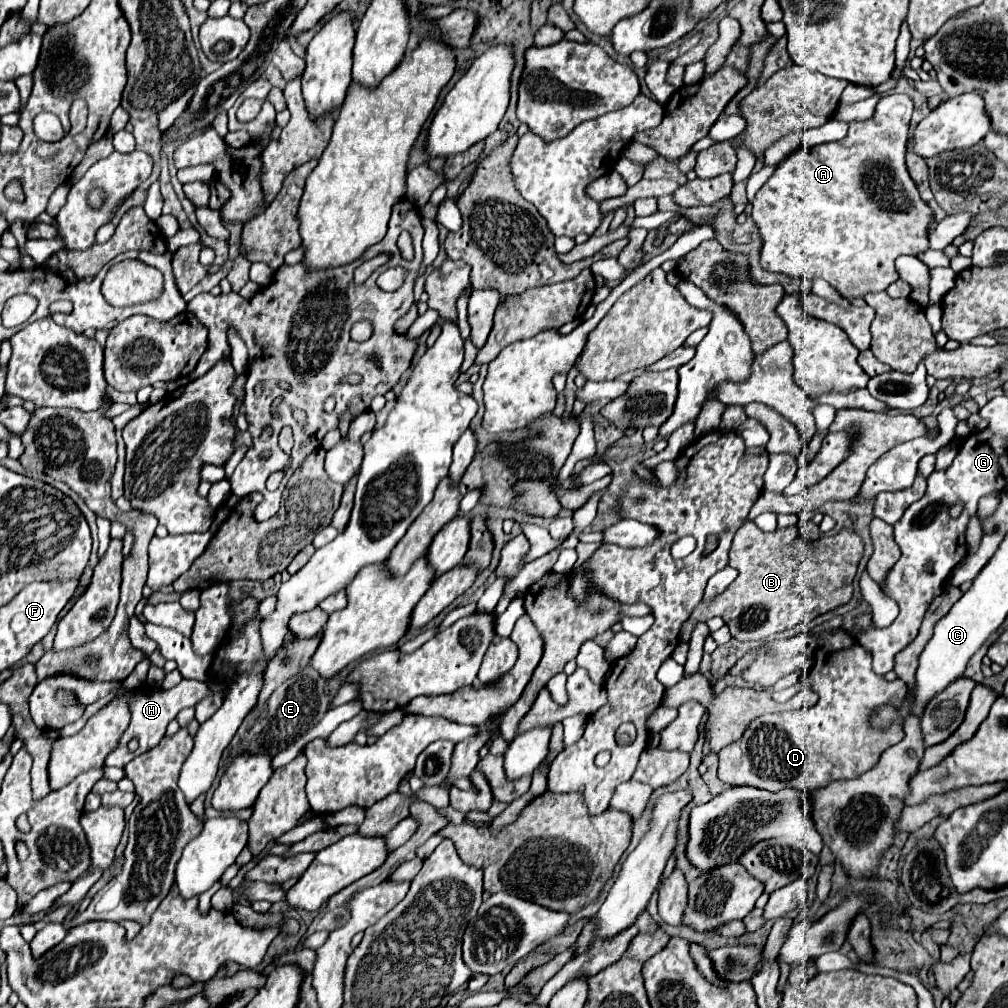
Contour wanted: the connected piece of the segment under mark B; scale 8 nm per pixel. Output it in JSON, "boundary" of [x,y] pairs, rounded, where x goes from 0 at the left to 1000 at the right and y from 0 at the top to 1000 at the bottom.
{"boundary":[[[740,518],[730,528],[724,546],[724,562],[734,567],[732,573],[708,597],[690,601],[690,607],[677,623],[677,637],[683,637],[692,615],[706,611],[716,611],[732,635],[758,635],[839,599],[845,591],[845,575],[855,546],[857,540],[845,526],[800,540],[792,522],[756,528],[746,518]]]}

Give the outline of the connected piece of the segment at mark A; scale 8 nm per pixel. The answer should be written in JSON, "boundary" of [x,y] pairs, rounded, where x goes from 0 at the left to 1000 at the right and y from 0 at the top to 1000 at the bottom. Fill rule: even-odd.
{"boundary":[[[883,93],[877,95],[871,105],[869,111],[863,119],[857,121],[843,121],[843,129],[835,139],[829,141],[819,141],[819,143],[812,143],[808,147],[792,147],[790,151],[782,153],[772,167],[768,169],[768,173],[762,177],[762,181],[752,188],[748,200],[746,200],[746,216],[750,218],[752,226],[754,226],[754,234],[756,234],[756,264],[764,270],[776,270],[782,272],[786,276],[798,276],[802,280],[810,278],[810,276],[817,276],[819,280],[823,280],[829,288],[833,288],[837,294],[841,296],[857,296],[861,290],[875,290],[881,286],[883,280],[891,278],[891,272],[887,268],[887,258],[893,252],[915,252],[923,246],[921,240],[921,230],[927,224],[929,216],[925,206],[913,196],[913,190],[909,187],[909,181],[905,179],[901,165],[899,165],[899,143],[903,137],[903,115],[905,115],[905,97],[899,93]]]}

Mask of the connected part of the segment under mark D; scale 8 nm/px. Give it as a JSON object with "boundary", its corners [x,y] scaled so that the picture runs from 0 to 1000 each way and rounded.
{"boundary":[[[827,623],[827,625],[815,625],[810,627],[810,653],[808,663],[792,677],[788,679],[790,687],[796,683],[810,683],[813,694],[806,702],[796,702],[788,706],[766,706],[756,708],[746,718],[742,718],[740,726],[734,734],[718,740],[714,744],[714,760],[712,760],[712,772],[724,780],[750,780],[764,786],[776,784],[780,780],[788,780],[794,784],[808,784],[815,782],[827,774],[839,774],[839,772],[851,772],[859,764],[867,762],[873,748],[891,738],[897,730],[895,722],[883,722],[883,726],[869,726],[861,720],[861,710],[871,698],[879,698],[883,694],[893,694],[899,688],[899,679],[889,673],[887,677],[881,677],[879,673],[871,671],[865,665],[865,651],[851,639],[841,625]]]}

